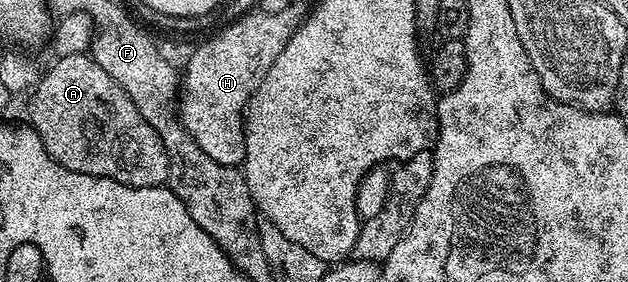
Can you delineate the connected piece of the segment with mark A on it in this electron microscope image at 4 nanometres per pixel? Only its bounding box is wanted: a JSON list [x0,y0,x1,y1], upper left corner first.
[29,53,170,188]

